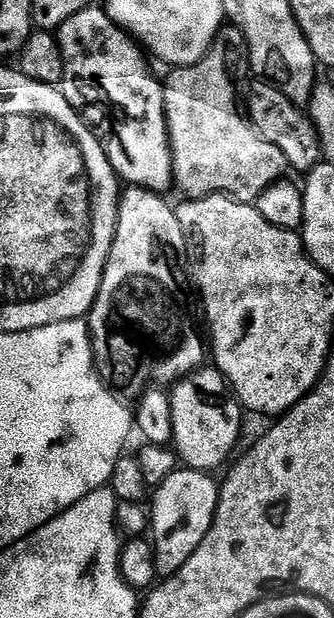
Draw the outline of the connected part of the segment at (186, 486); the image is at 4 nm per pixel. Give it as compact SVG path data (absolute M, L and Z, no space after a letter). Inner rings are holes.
M179 467L152 490L151 540L158 578L174 577L183 563L195 555L199 543L207 539L207 531L211 531L211 523L215 519L219 496L219 481L213 477L216 476L199 469Z

